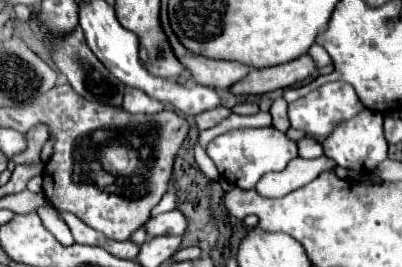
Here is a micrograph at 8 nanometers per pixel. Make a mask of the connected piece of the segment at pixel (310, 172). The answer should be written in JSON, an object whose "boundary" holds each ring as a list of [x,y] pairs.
{"boundary":[[[295,157],[283,171],[279,173],[269,173],[257,183],[257,191],[263,197],[283,197],[309,181],[317,179],[325,171],[333,171],[335,161],[329,157],[317,157],[317,159],[303,159]]]}

